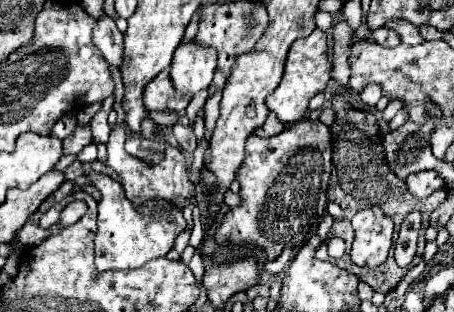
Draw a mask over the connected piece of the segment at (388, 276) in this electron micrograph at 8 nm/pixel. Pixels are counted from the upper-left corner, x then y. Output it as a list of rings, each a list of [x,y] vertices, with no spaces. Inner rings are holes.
[[[392,249],[386,262],[374,269],[374,277],[376,277],[376,279],[374,279],[374,281],[366,281],[366,283],[370,283],[374,291],[386,293],[386,291],[392,291],[392,289],[398,285],[398,281],[406,275],[406,271],[408,271],[408,269],[402,269],[402,267],[396,265]]]

